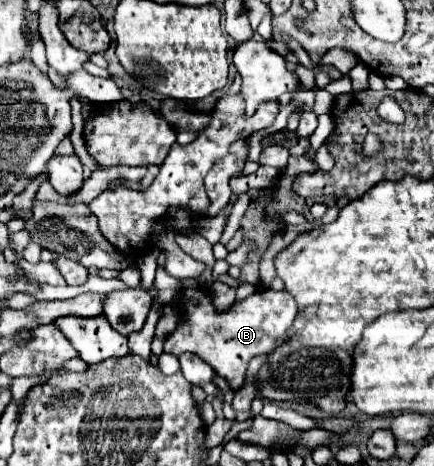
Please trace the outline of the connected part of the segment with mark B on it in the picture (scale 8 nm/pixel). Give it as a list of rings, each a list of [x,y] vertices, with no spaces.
[[[195,288],[185,290],[183,294],[187,298],[187,318],[175,328],[175,332],[167,336],[165,352],[171,352],[175,356],[183,352],[197,354],[201,360],[211,364],[211,368],[221,378],[227,380],[231,390],[239,390],[243,386],[247,364],[251,358],[269,354],[289,340],[291,326],[297,316],[295,300],[291,300],[291,296],[287,296],[285,290],[273,292],[268,288],[256,291],[239,304],[233,304],[233,308],[223,314],[215,312],[207,290]]]

